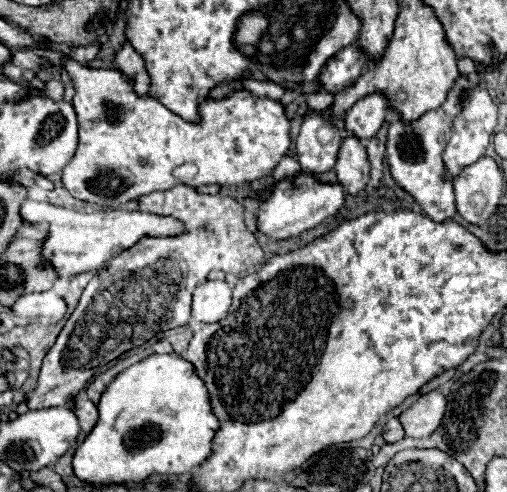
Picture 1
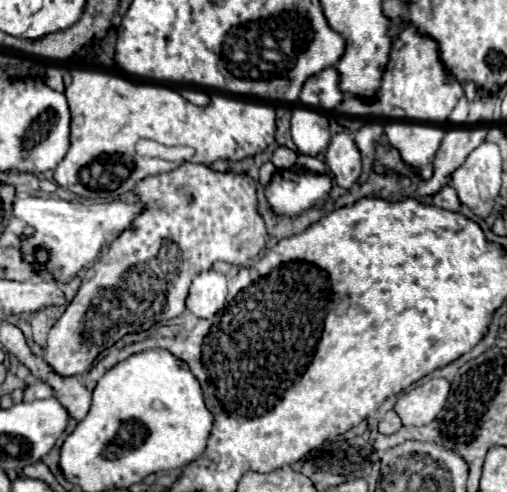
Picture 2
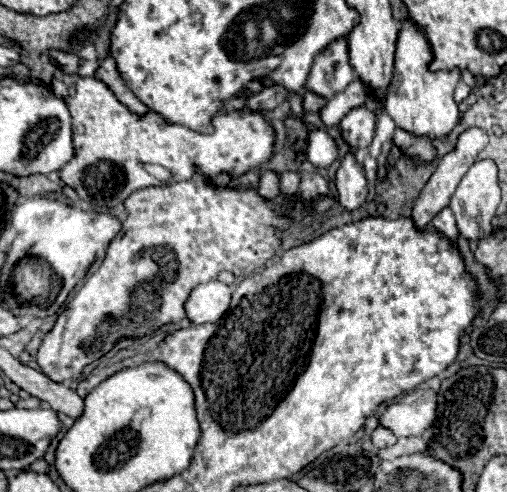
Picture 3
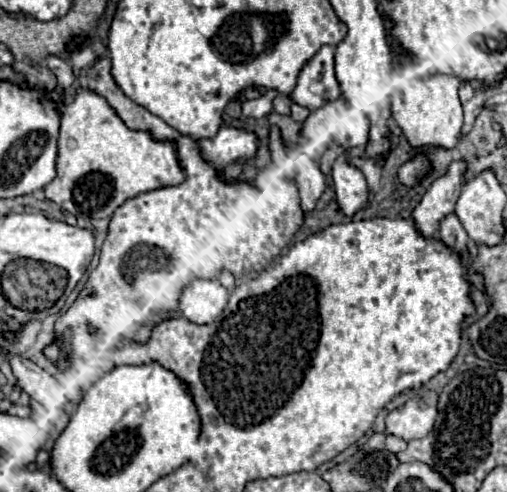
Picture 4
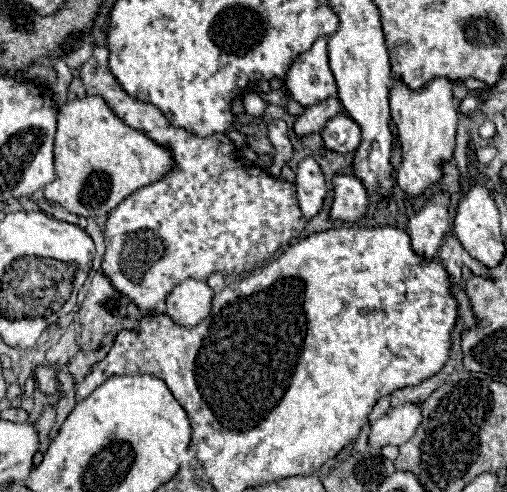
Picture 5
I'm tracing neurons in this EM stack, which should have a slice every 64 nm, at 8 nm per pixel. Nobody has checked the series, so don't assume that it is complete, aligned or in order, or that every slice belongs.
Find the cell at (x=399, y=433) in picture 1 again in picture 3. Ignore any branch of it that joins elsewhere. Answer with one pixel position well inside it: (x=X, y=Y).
(x=383, y=437)

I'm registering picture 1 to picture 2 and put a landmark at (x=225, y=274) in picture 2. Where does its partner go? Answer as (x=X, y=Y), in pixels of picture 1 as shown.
(x=225, y=283)

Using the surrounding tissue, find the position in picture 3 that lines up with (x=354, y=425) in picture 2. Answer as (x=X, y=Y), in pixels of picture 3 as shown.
(x=347, y=435)

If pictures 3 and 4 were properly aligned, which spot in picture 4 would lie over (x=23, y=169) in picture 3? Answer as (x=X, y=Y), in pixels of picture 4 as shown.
(x=10, y=185)

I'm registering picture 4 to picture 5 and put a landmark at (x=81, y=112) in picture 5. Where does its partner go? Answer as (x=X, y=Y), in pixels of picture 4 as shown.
(x=80, y=118)

